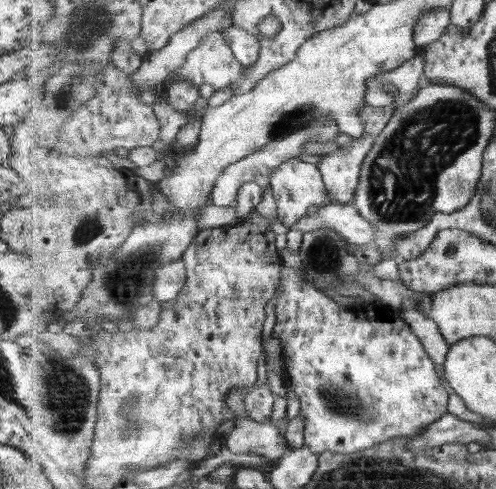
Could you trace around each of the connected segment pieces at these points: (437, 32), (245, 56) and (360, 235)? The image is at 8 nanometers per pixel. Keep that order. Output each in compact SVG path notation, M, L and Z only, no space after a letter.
M439 7L425 11L414 28L414 41L419 48L439 40L452 23L450 8Z
M229 27L224 30L224 37L243 66L252 66L260 60L262 44L258 35L241 27Z
M333 203L324 206L317 215L305 216L290 227L293 232L302 234L327 227L336 230L349 244L366 245L376 240L374 224L361 216L353 203Z

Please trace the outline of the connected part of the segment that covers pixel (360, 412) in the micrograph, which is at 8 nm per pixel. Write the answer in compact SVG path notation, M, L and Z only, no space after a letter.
M288 268L281 273L281 281L277 286L277 292L281 292L280 297L275 305L276 321L273 335L279 337L286 344L286 384L287 388L292 390L300 400L300 415L305 418L304 439L306 445L319 456L324 452L337 452L339 454L353 454L376 448L385 444L389 440L394 440L400 436L414 436L433 425L433 422L439 420L447 413L447 402L449 402L449 394L443 388L435 363L425 350L424 343L412 331L412 325L403 319L403 317L385 317L386 309L379 311L365 311L363 314L355 313L348 308L341 306L339 302L335 302L333 298L329 298L323 292L319 291L315 285L307 283L303 279L303 273L299 268Z

